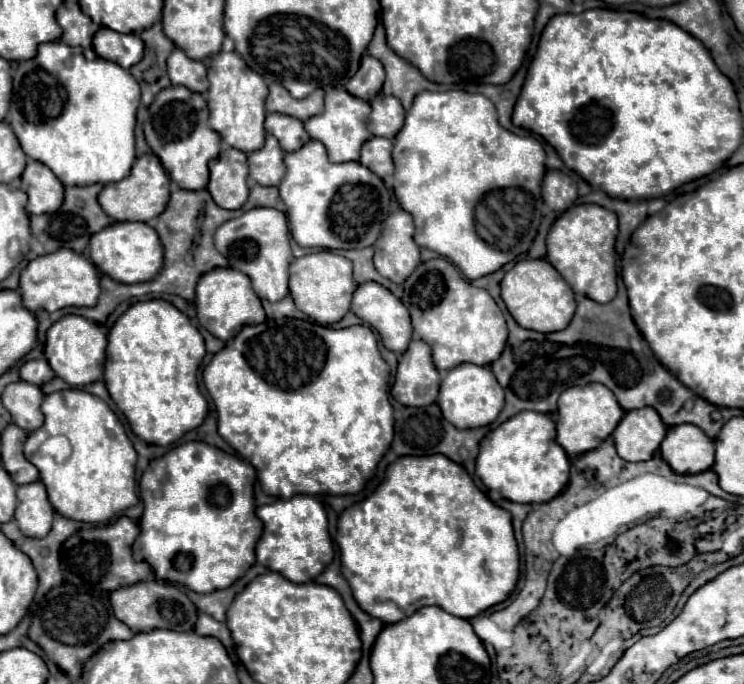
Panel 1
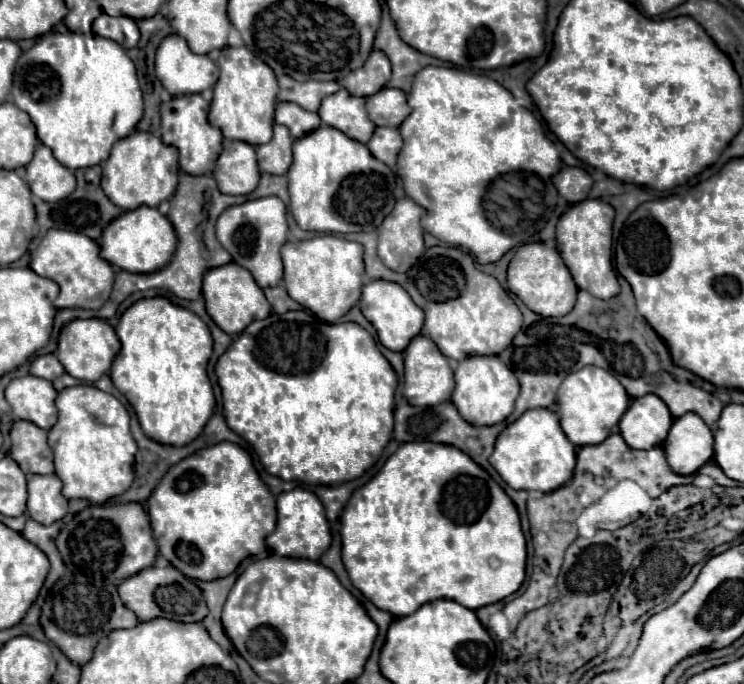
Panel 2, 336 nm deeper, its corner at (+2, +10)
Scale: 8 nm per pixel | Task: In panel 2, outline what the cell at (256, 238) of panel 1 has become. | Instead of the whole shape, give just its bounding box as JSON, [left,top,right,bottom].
[216,196,288,288]

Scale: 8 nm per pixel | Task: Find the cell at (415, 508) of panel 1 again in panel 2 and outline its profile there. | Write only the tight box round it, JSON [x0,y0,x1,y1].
[340,444,526,618]

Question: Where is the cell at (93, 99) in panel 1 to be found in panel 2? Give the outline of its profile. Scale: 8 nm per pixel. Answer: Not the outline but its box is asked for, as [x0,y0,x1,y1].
[12,32,144,170]

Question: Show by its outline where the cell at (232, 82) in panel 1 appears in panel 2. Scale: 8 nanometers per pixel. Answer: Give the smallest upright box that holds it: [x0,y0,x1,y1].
[208,48,278,146]

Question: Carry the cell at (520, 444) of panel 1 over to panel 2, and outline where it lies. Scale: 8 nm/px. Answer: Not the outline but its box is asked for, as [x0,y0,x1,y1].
[488,408,576,492]

